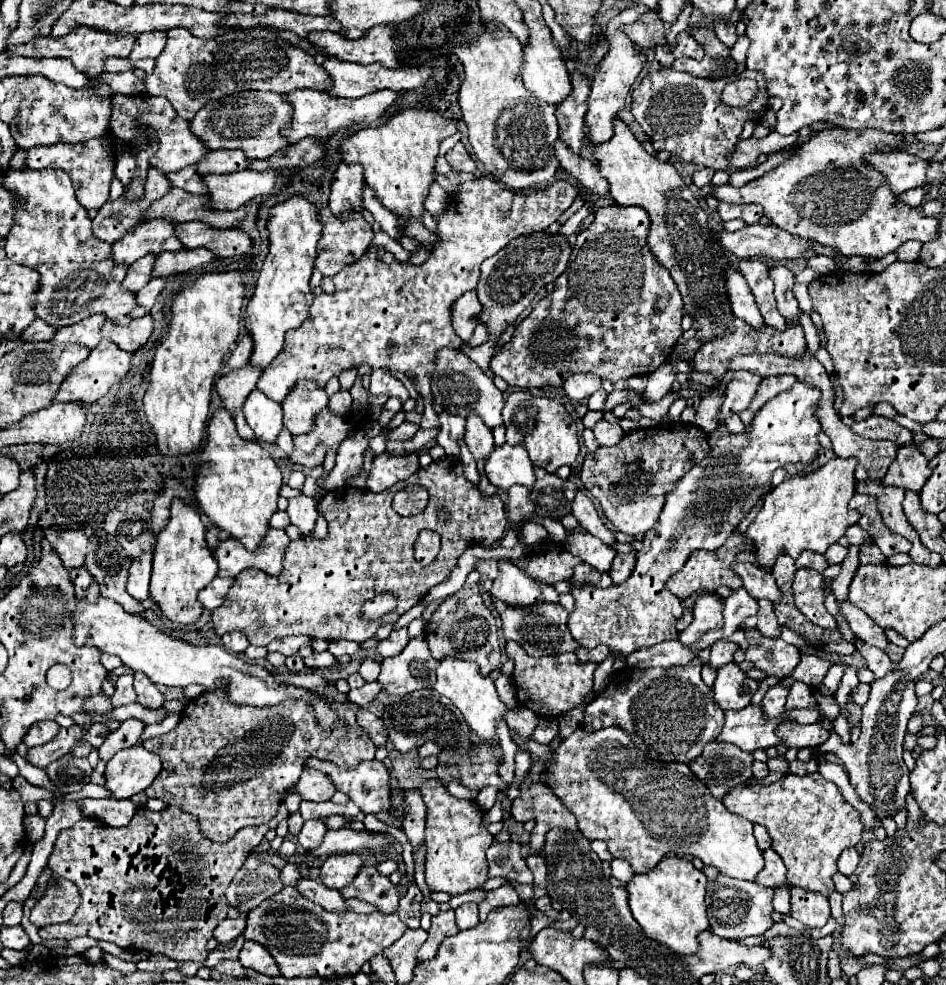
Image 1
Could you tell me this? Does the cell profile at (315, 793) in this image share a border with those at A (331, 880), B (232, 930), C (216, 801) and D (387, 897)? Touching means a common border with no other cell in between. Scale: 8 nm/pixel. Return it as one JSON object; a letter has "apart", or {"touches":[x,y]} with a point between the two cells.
{"A":"apart","B":"apart","C":{"touches":[297,780]},"D":"apart"}

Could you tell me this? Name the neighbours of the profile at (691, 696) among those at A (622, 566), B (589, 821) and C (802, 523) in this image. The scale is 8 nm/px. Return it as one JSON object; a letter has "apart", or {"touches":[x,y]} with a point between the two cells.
{"A":"apart","B":{"touches":[634,744]},"C":"apart"}

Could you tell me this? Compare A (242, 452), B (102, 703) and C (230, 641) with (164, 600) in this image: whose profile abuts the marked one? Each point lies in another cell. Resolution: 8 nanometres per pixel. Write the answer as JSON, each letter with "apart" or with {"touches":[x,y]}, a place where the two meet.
{"A":{"touches":[201,512]},"B":"apart","C":"apart"}

